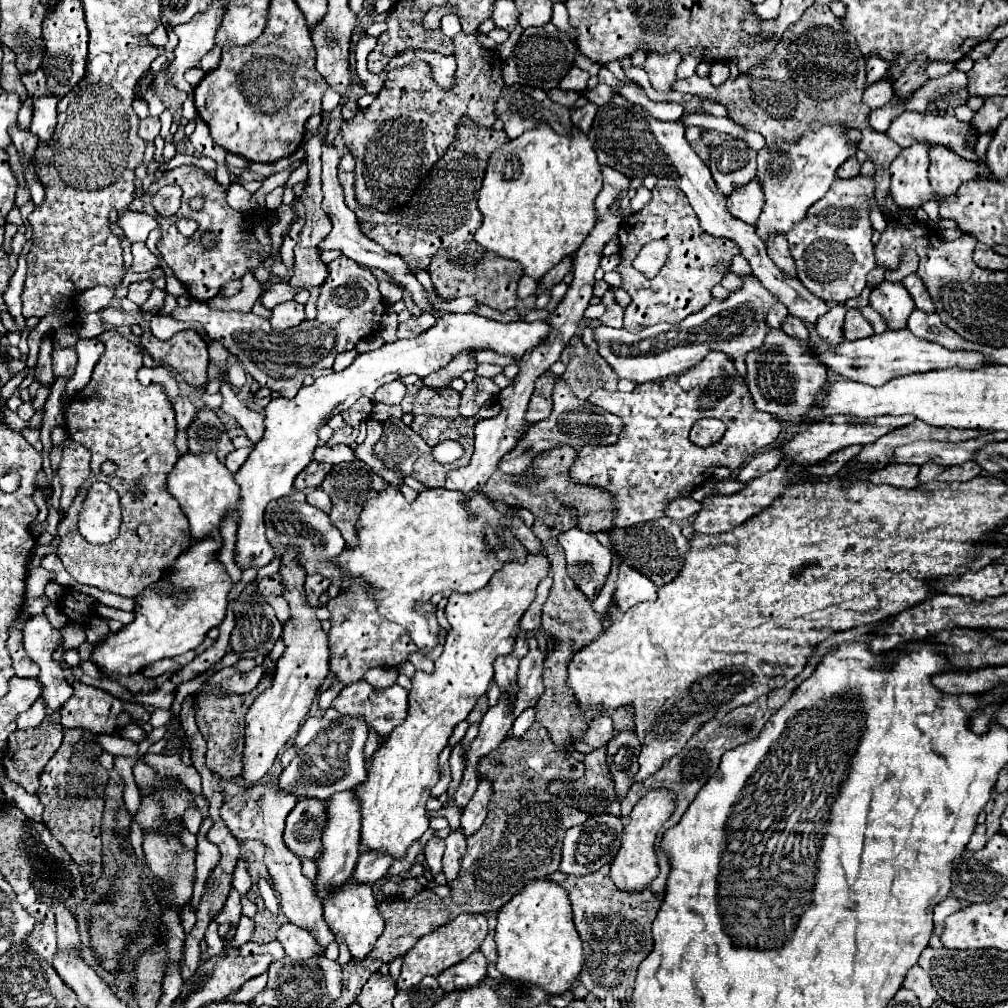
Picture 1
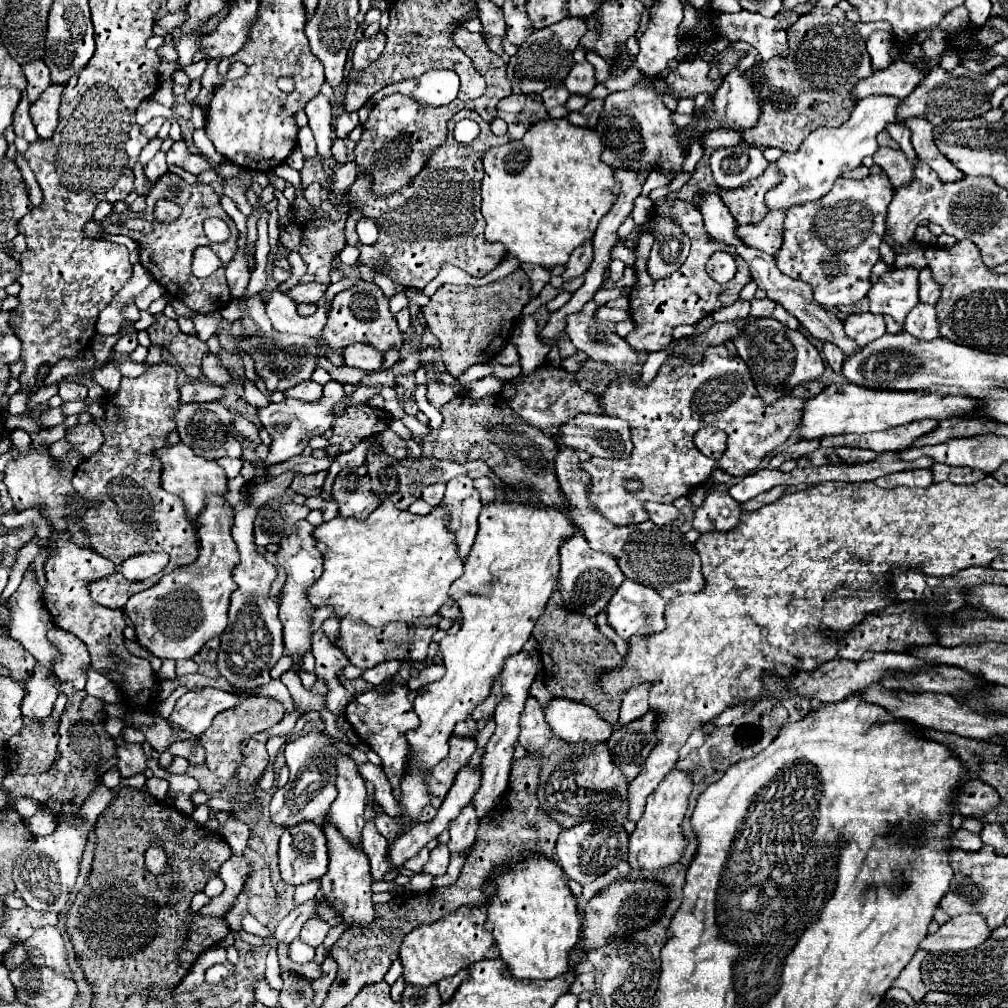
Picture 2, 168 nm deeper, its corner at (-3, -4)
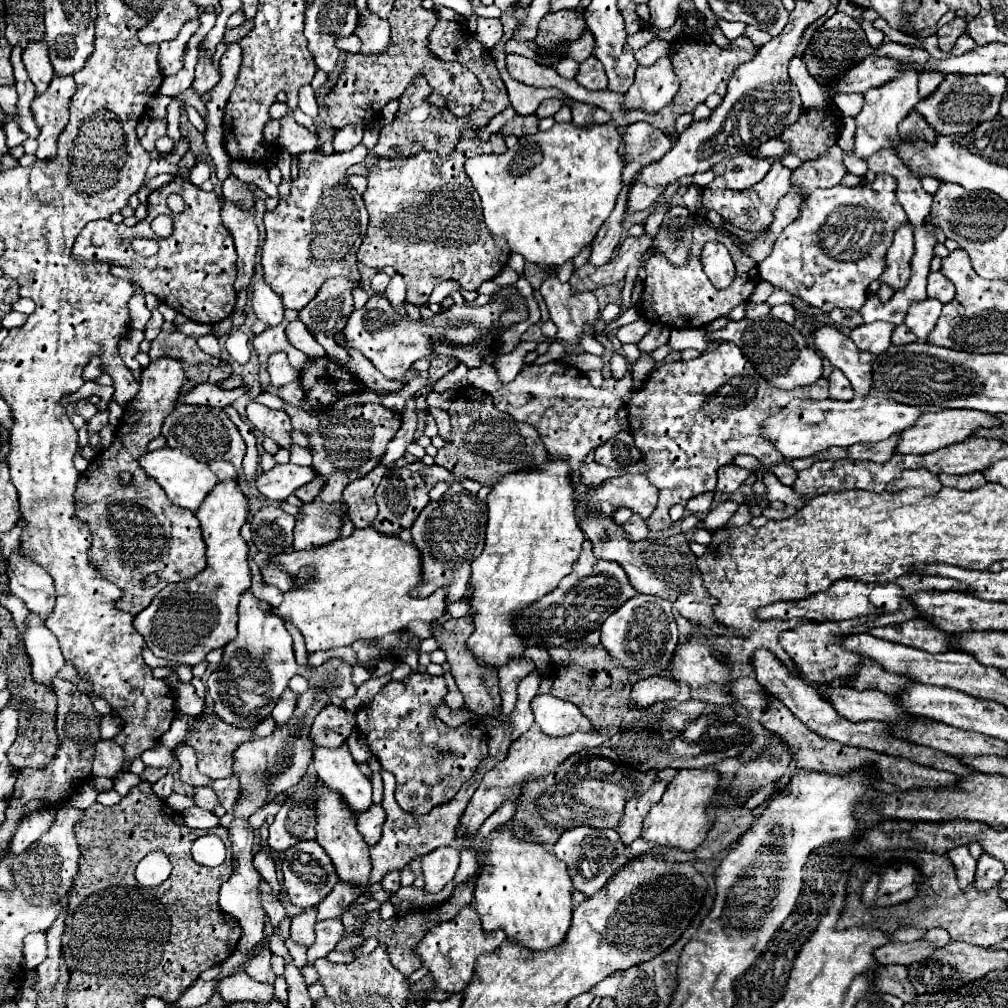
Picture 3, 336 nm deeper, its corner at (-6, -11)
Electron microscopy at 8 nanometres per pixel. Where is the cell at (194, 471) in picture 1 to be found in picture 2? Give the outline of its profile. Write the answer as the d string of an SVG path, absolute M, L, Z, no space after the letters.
M177 444L177 446L167 446L163 450L157 450L157 456L163 462L163 474L161 474L161 486L179 496L185 504L187 516L191 522L197 522L201 510L205 508L207 496L225 496L227 494L227 476L225 470L217 462L209 462L201 456L197 456L189 446Z

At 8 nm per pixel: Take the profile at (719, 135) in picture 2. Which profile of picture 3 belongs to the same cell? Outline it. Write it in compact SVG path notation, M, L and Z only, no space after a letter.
M772 139L772 141L764 143L764 145L758 149L758 155L762 155L762 157L772 157L772 159L780 159L780 157L784 157L784 153L786 153L788 149L790 149L790 147L784 145L782 139Z

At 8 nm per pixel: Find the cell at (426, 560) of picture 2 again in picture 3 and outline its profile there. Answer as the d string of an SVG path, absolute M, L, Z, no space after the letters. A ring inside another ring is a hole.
M372 527L356 529L352 537L340 537L316 551L274 555L270 563L292 579L292 587L284 593L282 603L270 607L270 611L290 621L302 633L308 653L352 645L358 639L376 639L402 631L414 619L432 623L444 615L442 589L426 599L410 597L410 591L420 583L420 553L416 547L402 543L400 537L380 535ZM302 565L314 569L312 581L298 581Z

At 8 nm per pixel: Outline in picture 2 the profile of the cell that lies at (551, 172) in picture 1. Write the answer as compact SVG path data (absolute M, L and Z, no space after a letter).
M567 118L539 120L529 128L523 140L491 148L483 158L483 168L481 212L487 222L485 240L491 244L499 242L519 262L537 264L541 268L567 264L571 252L585 240L591 240L599 220L615 200L615 178L613 170L601 162L599 136L593 130L569 124Z

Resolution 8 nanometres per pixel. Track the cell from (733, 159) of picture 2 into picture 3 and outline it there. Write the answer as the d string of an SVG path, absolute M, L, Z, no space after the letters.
M738 155L728 161L724 179L730 189L748 189L754 183L762 181L768 171L770 171L768 159L752 157L752 155Z

